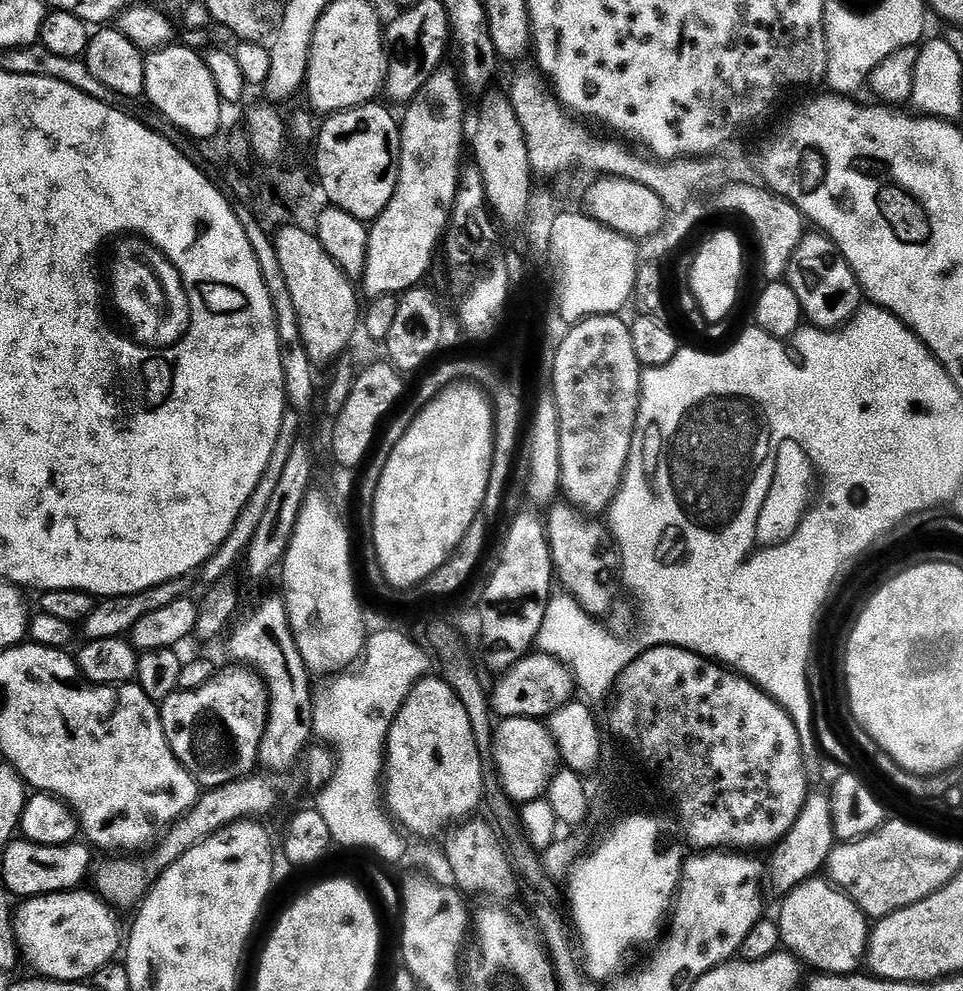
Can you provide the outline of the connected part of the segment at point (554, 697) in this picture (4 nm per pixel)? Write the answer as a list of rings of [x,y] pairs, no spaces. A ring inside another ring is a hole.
[[[531,652],[514,666],[501,673],[489,693],[492,713],[499,719],[510,717],[546,718],[573,697],[574,681],[571,672],[560,660],[541,652]]]

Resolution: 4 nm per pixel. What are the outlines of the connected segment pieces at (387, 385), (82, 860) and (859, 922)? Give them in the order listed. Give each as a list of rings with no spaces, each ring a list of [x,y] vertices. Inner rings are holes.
[[[391,362],[383,363],[372,364],[365,372],[363,369],[357,375],[354,390],[350,398],[346,398],[346,406],[342,406],[342,410],[334,418],[333,424],[336,425],[332,428],[332,452],[336,455],[341,469],[356,470],[356,467],[359,469],[369,459],[386,417],[397,407],[395,404],[404,396],[405,377],[400,369]]]
[[[23,838],[13,839],[12,845],[2,857],[4,864],[4,885],[13,897],[31,898],[49,896],[52,892],[70,892],[81,887],[80,884],[93,871],[93,849],[84,842],[46,846],[32,844]],[[81,843],[81,844],[80,844]],[[92,868],[92,869],[91,869]],[[16,895],[16,896],[15,896]]]
[[[824,878],[802,882],[783,897],[778,923],[783,947],[793,955],[816,968],[817,973],[855,972],[865,963],[868,954],[870,920],[853,902],[847,891]]]

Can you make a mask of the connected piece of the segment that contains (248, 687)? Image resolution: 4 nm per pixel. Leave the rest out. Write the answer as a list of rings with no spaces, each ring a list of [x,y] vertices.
[[[244,666],[231,667],[217,671],[215,678],[198,690],[172,692],[159,705],[170,750],[205,789],[253,775],[260,759],[260,743],[268,721],[268,692],[255,672]]]

